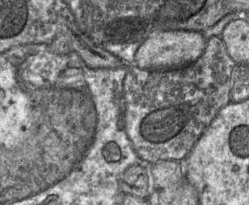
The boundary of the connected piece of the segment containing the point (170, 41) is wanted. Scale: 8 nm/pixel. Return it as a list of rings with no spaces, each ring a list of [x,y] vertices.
[[[165,30],[147,37],[135,53],[134,64],[141,69],[173,69],[196,61],[207,39],[199,31]]]

